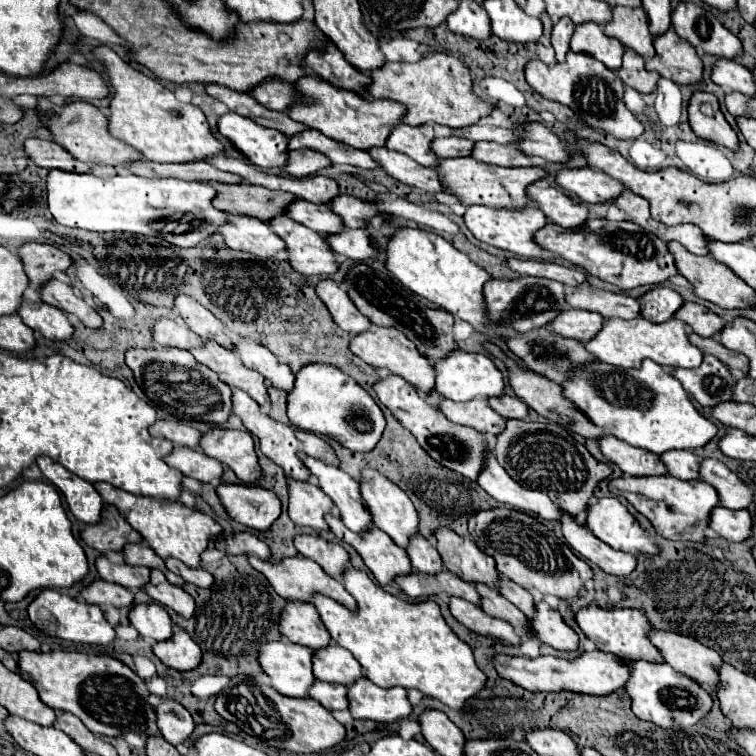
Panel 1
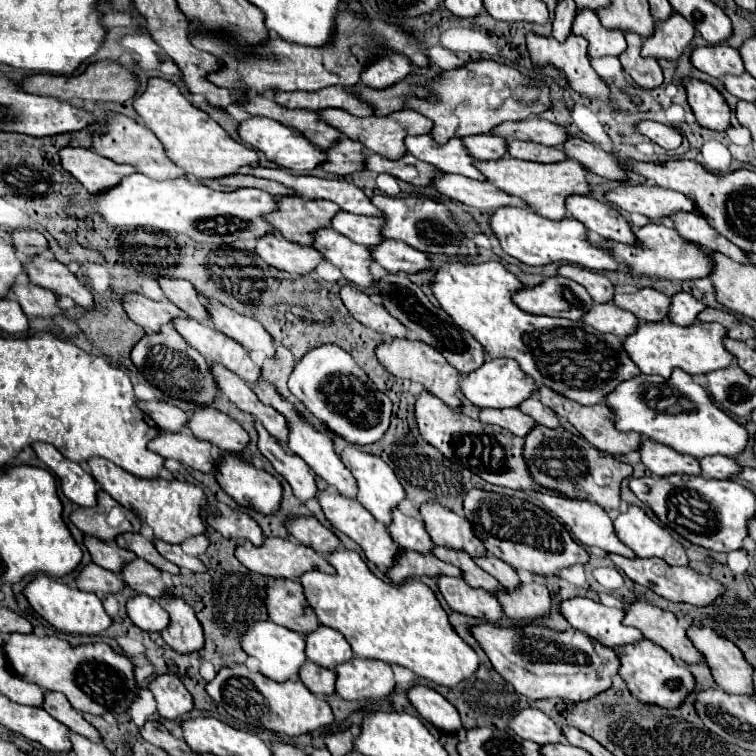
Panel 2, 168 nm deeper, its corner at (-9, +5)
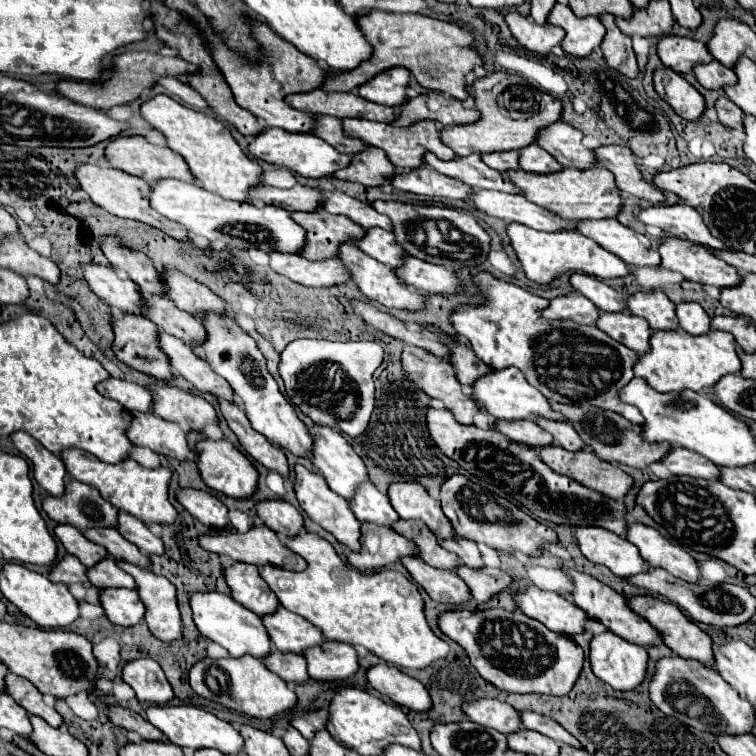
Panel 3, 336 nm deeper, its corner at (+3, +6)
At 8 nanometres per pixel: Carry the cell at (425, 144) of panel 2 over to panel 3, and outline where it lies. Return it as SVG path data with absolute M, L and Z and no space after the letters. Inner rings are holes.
M426 152L426 164L432 166L436 172L442 172L444 176L450 176L450 178L456 178L472 188L478 188L478 190L502 190L502 192L516 192L520 194L520 188L514 186L508 176L488 168L482 158L478 154L470 154L470 156L458 156L454 160L438 160L432 152Z

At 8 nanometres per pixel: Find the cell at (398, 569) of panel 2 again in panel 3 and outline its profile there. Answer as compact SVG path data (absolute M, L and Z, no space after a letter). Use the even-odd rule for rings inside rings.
M362 523L360 542L360 550L346 552L346 558L362 572L380 570L386 564L398 562L402 556L416 556L416 548L412 548L414 544L392 528Z

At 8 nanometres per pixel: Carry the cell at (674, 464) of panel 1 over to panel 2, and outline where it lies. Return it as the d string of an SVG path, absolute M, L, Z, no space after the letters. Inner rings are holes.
M702 457L700 459L700 469L702 469L702 477L712 477L712 479L728 479L734 473L740 471L740 465L730 459L730 457Z

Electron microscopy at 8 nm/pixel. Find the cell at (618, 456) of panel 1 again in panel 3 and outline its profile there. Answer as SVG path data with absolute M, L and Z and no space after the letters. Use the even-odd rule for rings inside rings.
M674 448L672 452L668 452L668 456L662 460L662 464L672 474L706 478L706 480L720 480L720 466L712 464L704 456L700 456L692 450L686 450L686 448Z

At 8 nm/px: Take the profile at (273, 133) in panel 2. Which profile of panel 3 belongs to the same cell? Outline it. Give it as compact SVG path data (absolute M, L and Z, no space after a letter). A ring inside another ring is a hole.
M266 128L266 132L258 134L250 142L248 150L252 156L256 156L268 164L286 166L288 170L294 170L306 178L332 176L334 172L338 172L340 168L346 168L352 162L352 156L338 152L336 148L332 148L330 144L326 144L324 140L320 140L314 134L292 134L292 132L284 132L280 128Z

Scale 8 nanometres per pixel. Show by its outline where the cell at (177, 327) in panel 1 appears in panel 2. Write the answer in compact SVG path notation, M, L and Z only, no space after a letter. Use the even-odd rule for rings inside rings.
M128 293L124 297L124 309L132 321L144 327L148 333L160 331L160 325L172 323L174 318L187 318L187 315L170 301L152 301L140 293Z

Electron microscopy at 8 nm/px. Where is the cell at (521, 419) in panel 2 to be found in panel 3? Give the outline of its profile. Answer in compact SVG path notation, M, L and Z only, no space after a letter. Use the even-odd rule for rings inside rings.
M500 420L496 424L496 430L502 432L504 436L508 436L510 440L520 442L520 444L528 444L532 448L544 448L544 446L556 444L552 434L542 430L532 420L518 420L518 422L504 422L504 420Z

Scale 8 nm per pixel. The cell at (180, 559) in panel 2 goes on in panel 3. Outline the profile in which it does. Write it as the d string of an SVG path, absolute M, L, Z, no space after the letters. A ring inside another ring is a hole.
M118 512L118 532L136 544L138 548L148 550L150 554L164 554L164 544L158 536L154 536L142 520L136 520L132 514Z

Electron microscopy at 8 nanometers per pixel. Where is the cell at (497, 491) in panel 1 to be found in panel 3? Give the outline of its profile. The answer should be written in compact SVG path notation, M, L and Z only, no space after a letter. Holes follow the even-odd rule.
M582 526L576 528L576 536L582 554L596 564L608 566L616 576L628 578L646 572L650 568L646 560L642 560L638 548L614 532L594 526L590 528Z

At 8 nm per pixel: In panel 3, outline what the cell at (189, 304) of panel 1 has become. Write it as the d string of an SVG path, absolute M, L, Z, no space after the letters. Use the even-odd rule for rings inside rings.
M104 236L100 248L114 268L124 270L128 278L138 284L144 298L152 294L164 294L164 282L160 280L160 272L152 266L152 260L146 254L124 246L120 236Z

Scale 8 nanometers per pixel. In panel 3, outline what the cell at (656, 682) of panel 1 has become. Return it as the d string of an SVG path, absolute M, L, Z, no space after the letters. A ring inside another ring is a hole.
M610 630L590 640L588 658L592 672L616 690L632 690L646 676L646 650L638 644L626 642Z

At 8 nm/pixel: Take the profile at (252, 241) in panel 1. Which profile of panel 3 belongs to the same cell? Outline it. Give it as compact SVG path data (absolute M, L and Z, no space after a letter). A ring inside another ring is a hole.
M270 254L270 266L278 272L288 276L290 280L312 286L312 288L330 288L338 284L352 284L352 274L344 264L338 260L322 260L322 262L310 262L302 256L292 254Z

